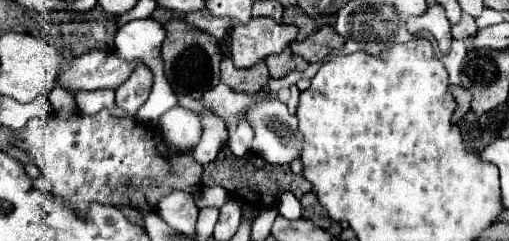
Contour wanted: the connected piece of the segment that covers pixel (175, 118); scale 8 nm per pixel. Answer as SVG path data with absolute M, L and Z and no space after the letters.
M174 107L160 117L160 133L164 141L176 151L194 149L202 133L202 117L190 109Z

